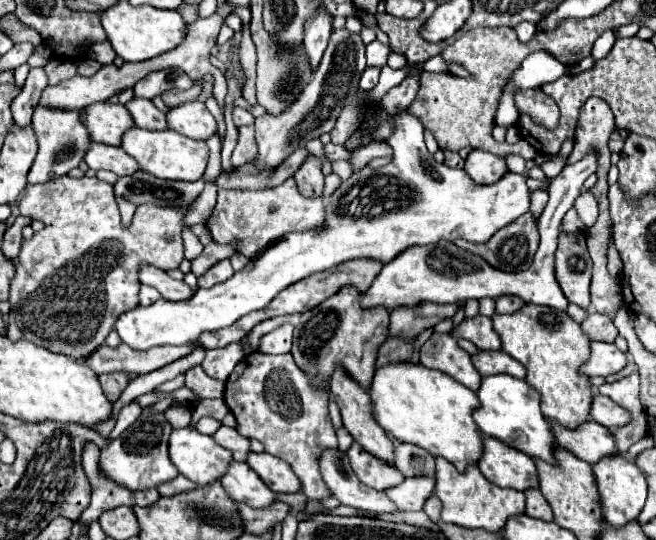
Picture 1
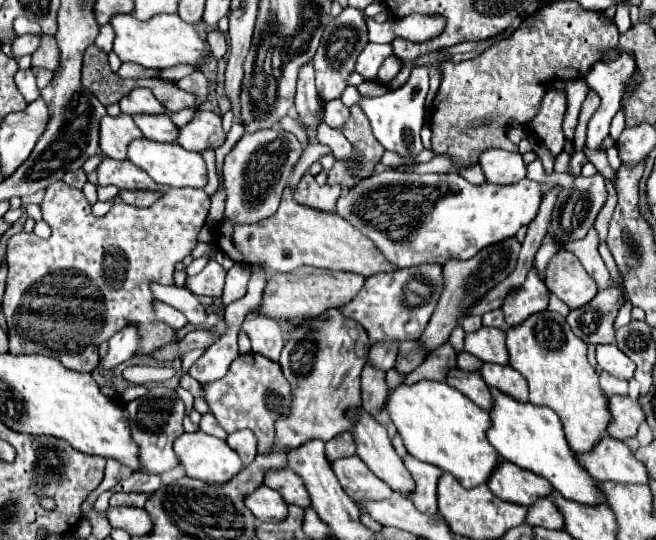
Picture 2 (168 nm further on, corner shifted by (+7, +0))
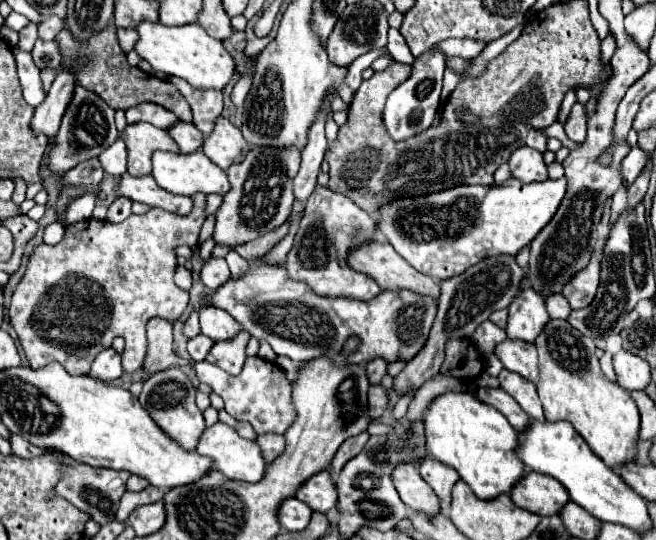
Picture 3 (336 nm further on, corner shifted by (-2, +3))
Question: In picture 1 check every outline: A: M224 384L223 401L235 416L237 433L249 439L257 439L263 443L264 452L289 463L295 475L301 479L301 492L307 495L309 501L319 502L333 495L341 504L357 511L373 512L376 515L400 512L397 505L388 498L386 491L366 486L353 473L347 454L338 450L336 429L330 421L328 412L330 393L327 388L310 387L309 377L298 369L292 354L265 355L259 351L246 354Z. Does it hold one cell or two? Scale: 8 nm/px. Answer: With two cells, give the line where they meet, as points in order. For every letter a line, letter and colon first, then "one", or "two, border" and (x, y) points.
A: two, border (337, 449), (326, 449), (319, 459), (320, 476), (332, 494)

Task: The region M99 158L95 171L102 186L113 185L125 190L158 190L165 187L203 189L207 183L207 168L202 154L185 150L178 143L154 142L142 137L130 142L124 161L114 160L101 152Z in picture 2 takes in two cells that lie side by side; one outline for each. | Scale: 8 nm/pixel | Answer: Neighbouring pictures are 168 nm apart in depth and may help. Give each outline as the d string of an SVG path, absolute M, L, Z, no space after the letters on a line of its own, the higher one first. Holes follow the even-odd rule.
M146 137L135 139L127 147L127 159L135 166L146 171L156 185L162 188L175 187L175 189L198 188L203 189L207 183L207 168L200 152L185 150L178 143L154 142Z
M99 153L100 163L96 168L98 183L102 186L113 185L119 189L125 190L158 190L162 189L160 185L156 185L152 178L146 174L145 170L135 166L130 160L124 159L124 161L114 160L109 158L104 153Z

